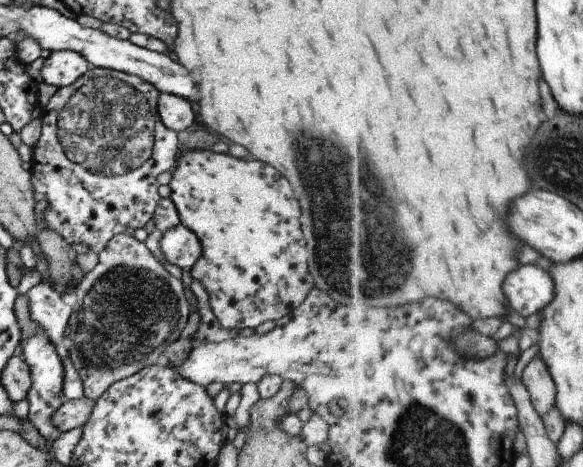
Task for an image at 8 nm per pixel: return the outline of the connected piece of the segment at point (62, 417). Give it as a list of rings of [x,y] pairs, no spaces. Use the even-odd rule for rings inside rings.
[[[84,396],[73,400],[64,399],[63,403],[53,411],[51,425],[57,427],[60,432],[73,429],[73,427],[81,428],[89,419],[89,413],[93,407],[95,407],[95,401]]]

